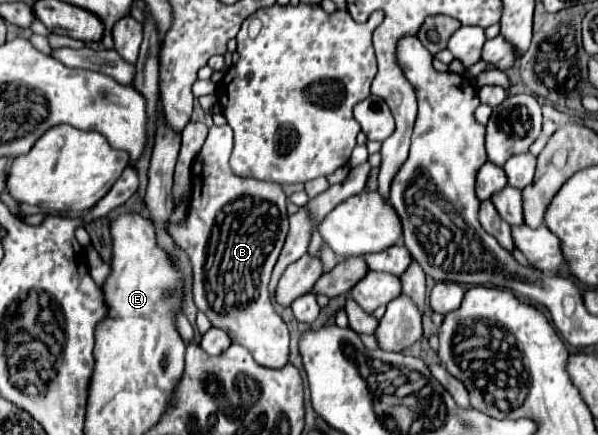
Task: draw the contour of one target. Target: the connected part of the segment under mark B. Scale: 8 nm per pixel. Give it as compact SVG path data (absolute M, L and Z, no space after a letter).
M210 127L208 137L196 161L192 163L192 195L188 203L188 213L182 223L170 223L168 233L174 243L188 255L192 265L192 295L196 307L210 319L218 329L224 329L234 343L244 345L254 361L264 367L282 367L288 363L288 329L280 315L274 311L268 281L270 269L280 255L288 233L288 213L286 213L286 195L278 183L260 181L254 177L238 177L228 167L228 155L232 151L232 129Z

